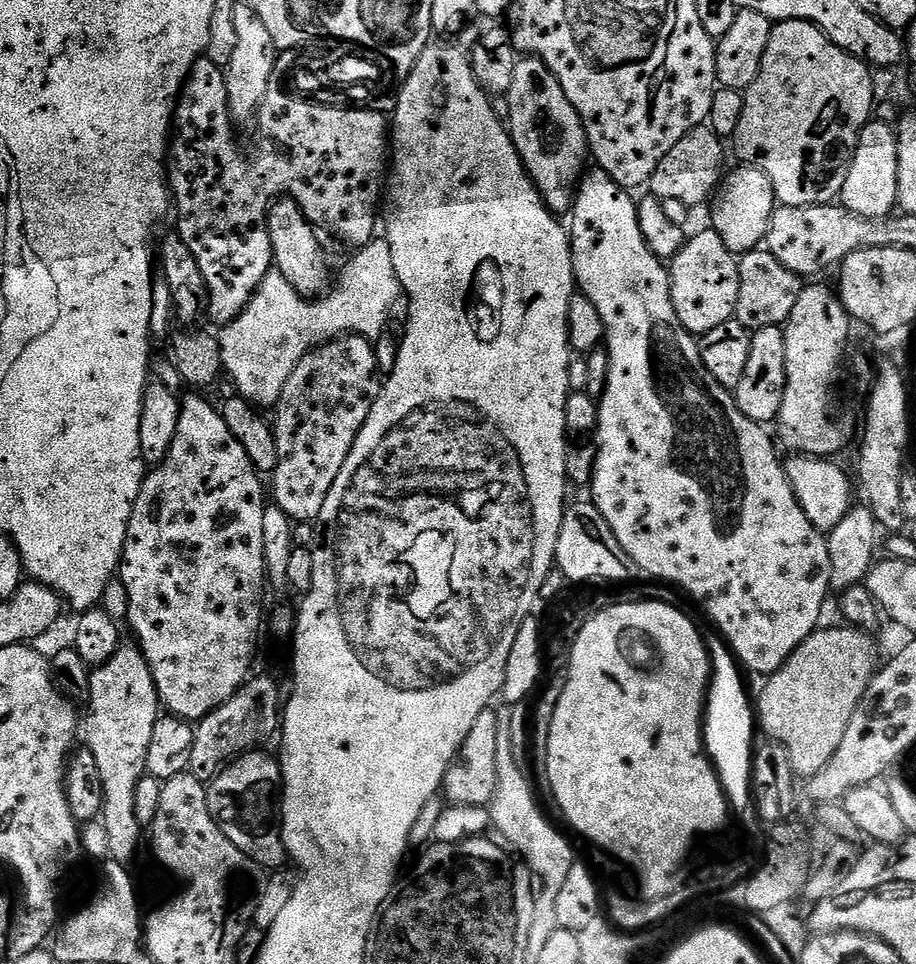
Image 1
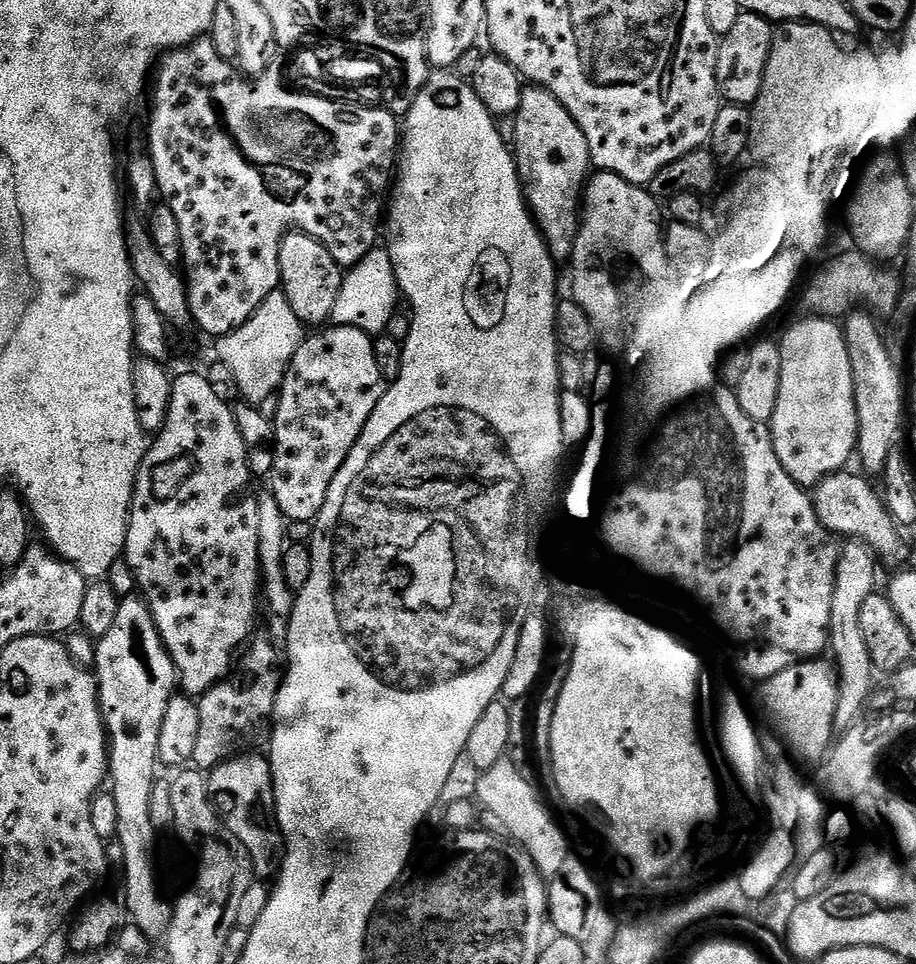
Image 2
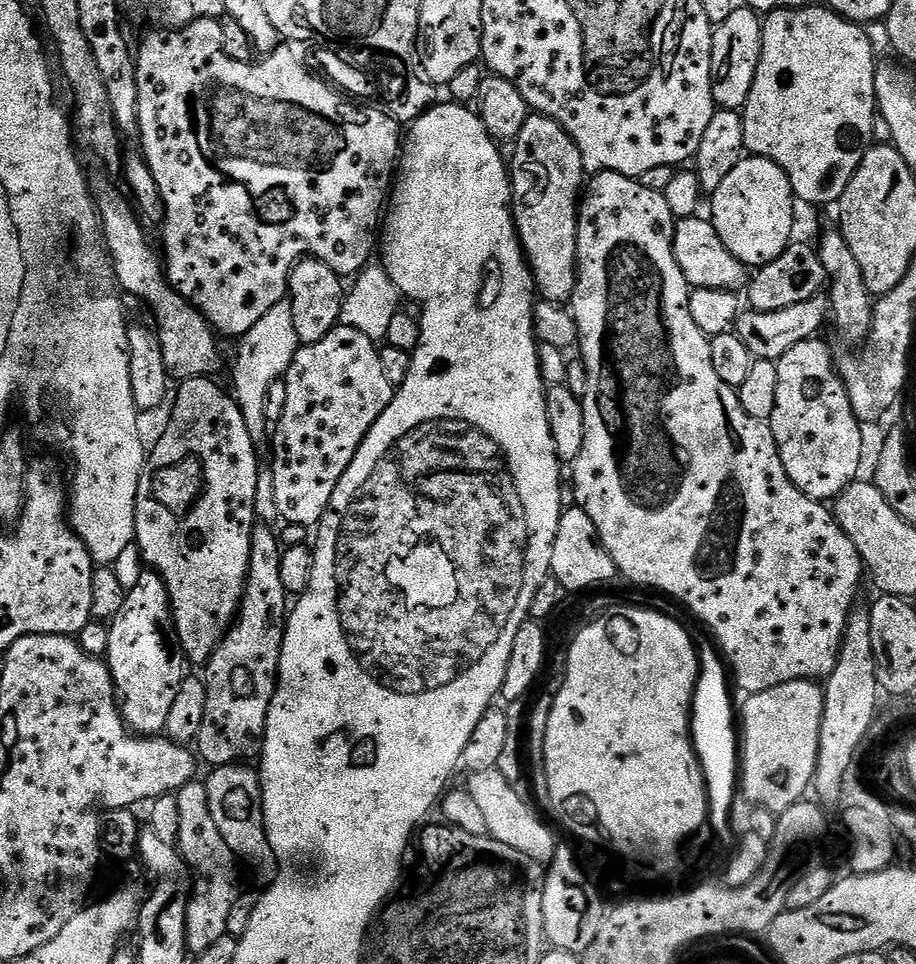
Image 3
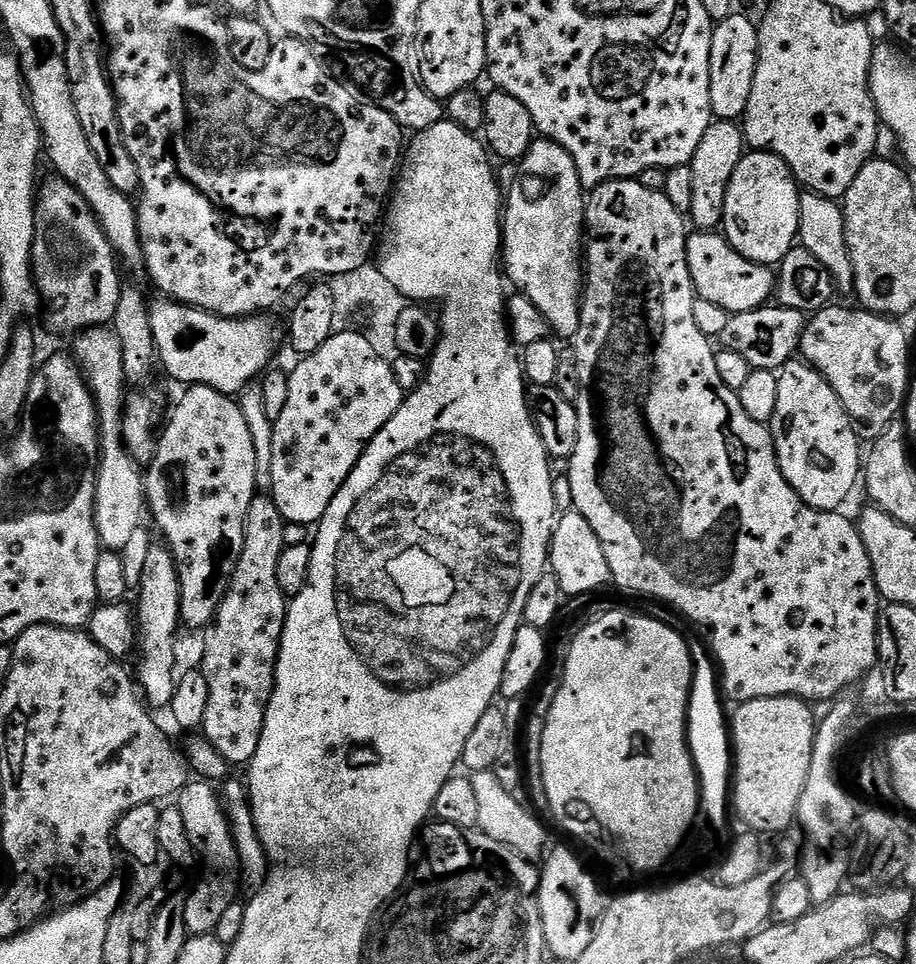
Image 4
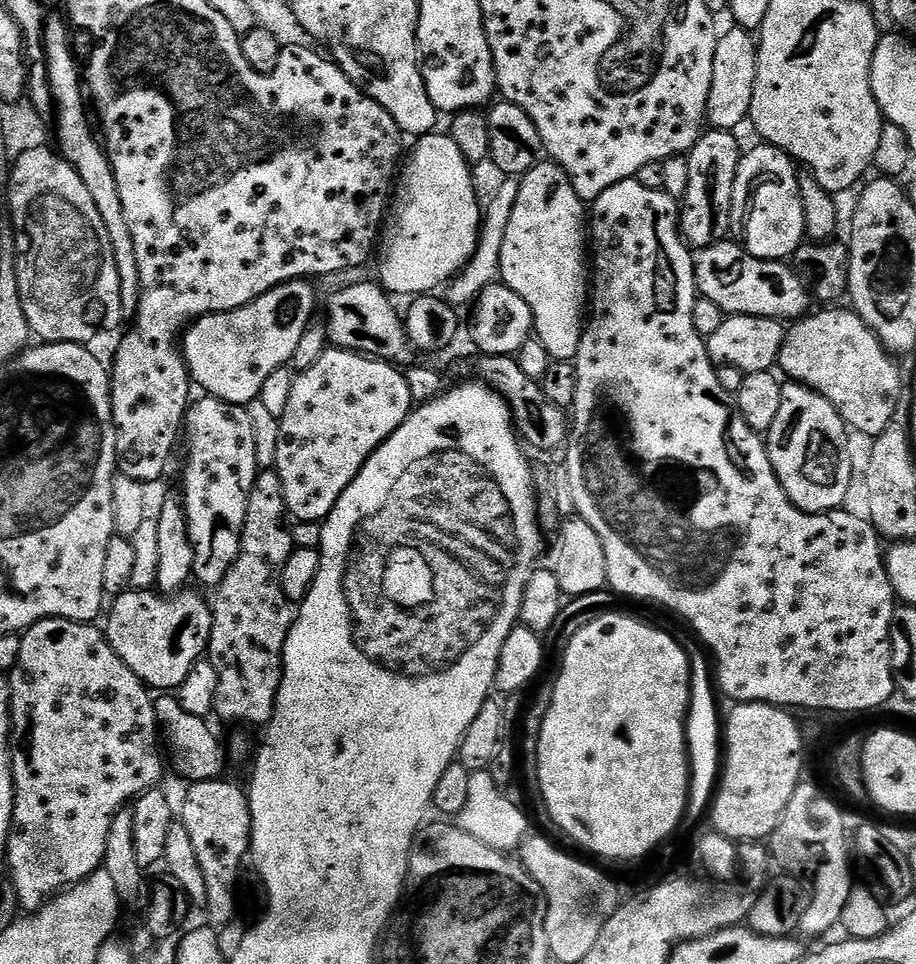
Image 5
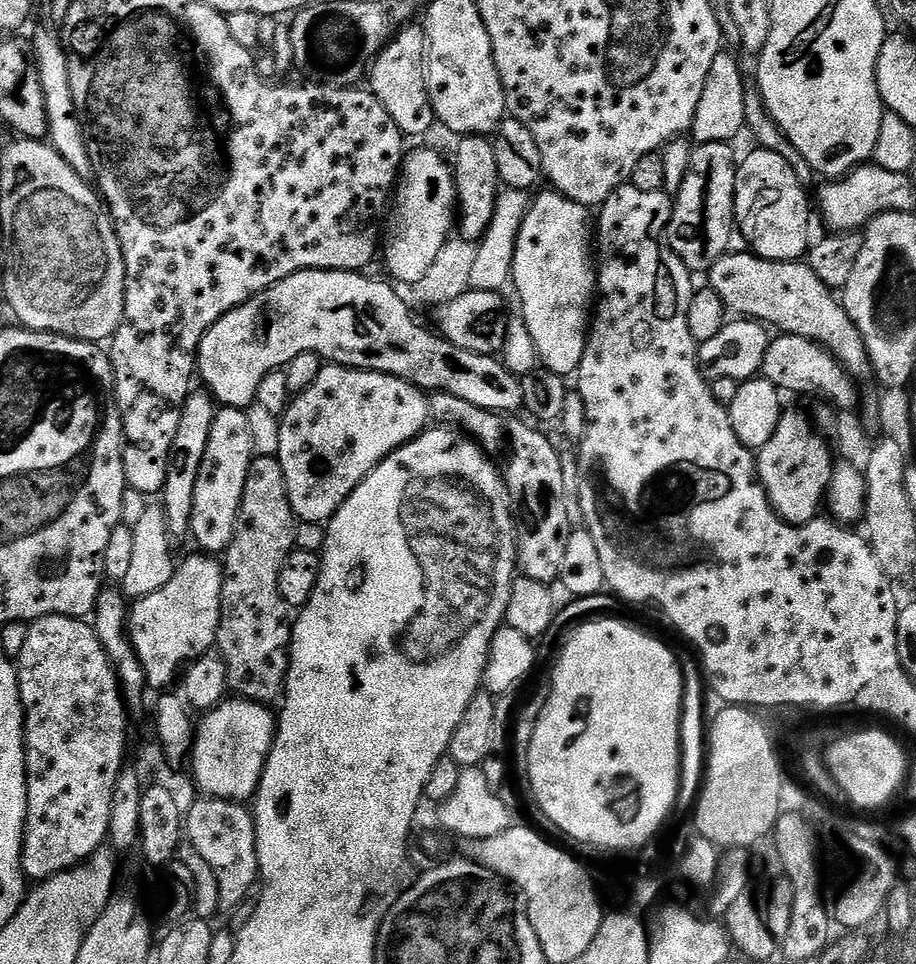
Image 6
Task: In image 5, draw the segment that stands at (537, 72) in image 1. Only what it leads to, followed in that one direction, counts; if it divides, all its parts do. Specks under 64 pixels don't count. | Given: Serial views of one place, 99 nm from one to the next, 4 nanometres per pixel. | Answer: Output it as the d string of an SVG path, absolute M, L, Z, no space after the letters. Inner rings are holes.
M541 162L519 177L520 189L518 190L518 200L514 202L514 210L510 213L510 222L506 225L506 236L502 238L502 258L500 259L499 279L514 294L519 294L526 301L526 306L530 306L530 314L534 314L534 336L546 346L546 354L549 361L575 361L578 354L580 339L584 333L586 323L586 305L590 300L590 264L586 259L586 204L585 201L574 194L574 186L570 186L570 178L562 171L557 164L551 162Z

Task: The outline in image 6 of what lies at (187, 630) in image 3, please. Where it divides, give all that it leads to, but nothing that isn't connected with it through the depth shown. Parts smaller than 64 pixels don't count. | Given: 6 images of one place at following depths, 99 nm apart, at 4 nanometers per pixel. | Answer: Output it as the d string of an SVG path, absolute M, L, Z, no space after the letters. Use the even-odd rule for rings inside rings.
M221 407L210 430L210 442L206 442L206 458L202 458L202 470L198 470L198 486L194 487L194 506L191 539L196 539L197 549L208 554L228 551L236 529L236 519L242 506L242 490L246 486L246 474L254 458L248 413L242 408Z

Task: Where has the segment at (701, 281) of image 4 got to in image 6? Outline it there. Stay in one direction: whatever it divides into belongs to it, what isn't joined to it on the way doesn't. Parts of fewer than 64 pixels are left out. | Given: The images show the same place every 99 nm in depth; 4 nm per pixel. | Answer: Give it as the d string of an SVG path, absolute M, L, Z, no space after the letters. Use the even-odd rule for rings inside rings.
M748 250L736 251L729 251L718 262L714 262L714 266L706 273L707 283L716 291L718 298L722 298L729 313L740 318L751 318L773 329L776 327L777 333L801 336L823 345L856 382L862 382L867 376L873 375L874 369L868 357L866 342L858 326L854 326L850 314L846 314L837 293L825 286L824 280L814 274L807 262L764 260Z

